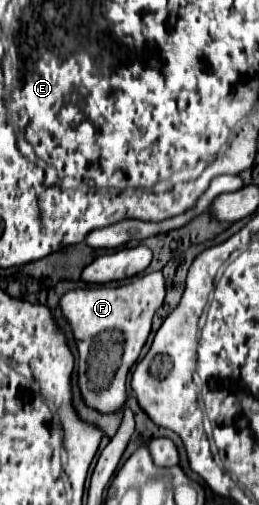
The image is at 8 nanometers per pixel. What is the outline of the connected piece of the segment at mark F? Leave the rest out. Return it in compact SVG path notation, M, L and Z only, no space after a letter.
M150 272L136 276L132 284L126 286L94 286L94 288L80 288L70 290L64 294L64 316L72 326L76 336L76 346L80 352L80 390L88 406L96 408L98 412L116 412L126 402L126 376L132 364L138 360L144 342L148 340L152 318L156 310L162 306L166 296L164 276L162 272Z

